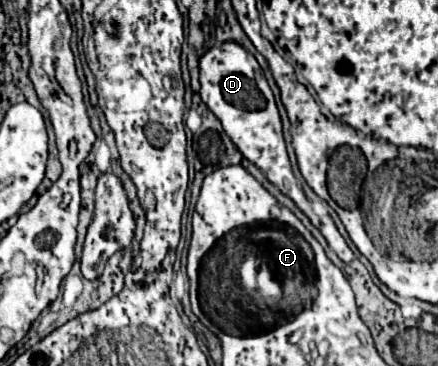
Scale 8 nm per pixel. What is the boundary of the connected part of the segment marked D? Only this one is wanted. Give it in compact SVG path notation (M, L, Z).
M223 42L221 46L211 46L199 58L199 82L201 82L199 94L201 94L201 100L221 120L223 130L227 130L229 138L235 142L235 146L241 150L241 154L247 160L251 160L255 166L259 166L263 170L263 174L267 176L267 180L273 182L281 192L285 192L307 214L307 218L325 236L329 248L345 264L349 264L356 256L351 252L351 248L343 236L339 234L335 222L333 220L323 222L311 210L311 202L305 198L303 190L299 188L299 184L293 176L291 162L289 162L287 148L285 148L285 140L283 140L283 132L281 132L281 118L277 112L273 92L271 92L265 76L261 76L261 72L253 72L247 56L249 54L237 42Z

